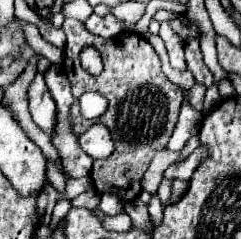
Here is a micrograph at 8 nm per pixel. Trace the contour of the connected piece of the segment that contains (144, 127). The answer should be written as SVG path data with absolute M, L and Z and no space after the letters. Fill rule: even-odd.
M67 18L61 28L67 36L63 72L67 74L67 78L71 82L73 96L79 98L83 92L95 90L109 98L109 110L101 118L95 118L95 120L85 120L79 112L77 102L71 106L75 134L83 134L89 126L93 126L95 122L101 122L111 130L115 144L117 144L111 158L93 162L91 180L101 194L105 194L105 192L117 194L121 198L127 198L125 202L131 202L141 192L141 178L143 178L145 170L149 168L151 158L155 156L155 152L159 152L167 146L167 142L173 134L173 128L175 128L177 116L179 116L179 108L183 102L183 94L161 72L159 56L155 54L155 50L143 36L121 34L119 42L113 42L111 38L93 36L91 32L85 30L83 22L73 20L73 18ZM87 46L95 46L103 58L103 72L99 76L91 76L87 70L83 70L83 66L79 62L79 54Z

